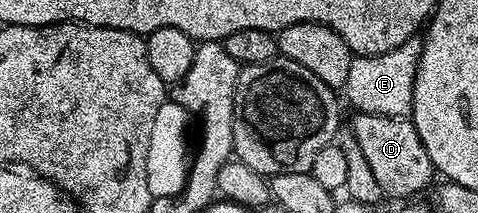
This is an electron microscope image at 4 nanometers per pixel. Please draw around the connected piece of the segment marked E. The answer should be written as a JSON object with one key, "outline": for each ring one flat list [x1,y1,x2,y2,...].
{"outline":[[411,39,384,55,355,56,348,67,348,79,344,86,344,94,355,105,353,108,360,113,409,118,416,67,421,54,421,40]]}

